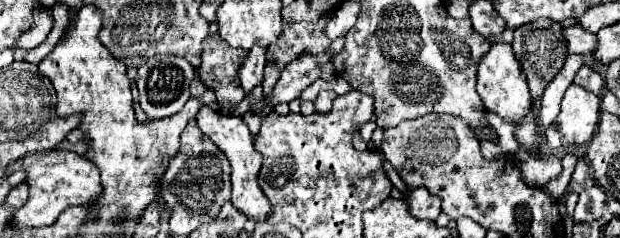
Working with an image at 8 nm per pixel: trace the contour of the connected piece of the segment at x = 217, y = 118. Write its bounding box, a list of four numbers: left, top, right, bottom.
[197,107,271,221]

